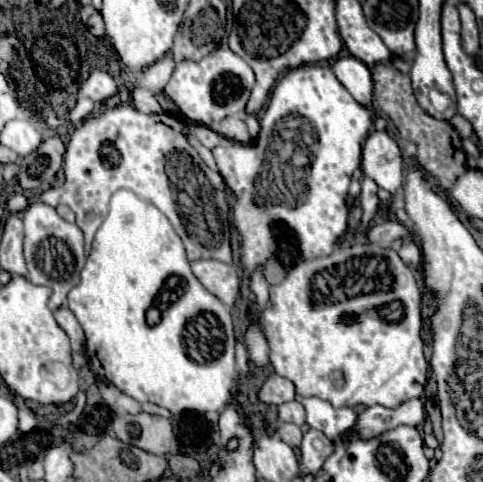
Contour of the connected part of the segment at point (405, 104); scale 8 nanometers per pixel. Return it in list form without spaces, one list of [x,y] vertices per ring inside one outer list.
[[[376,64],[372,66],[372,80],[374,80],[374,100],[380,106],[380,110],[390,116],[390,120],[396,124],[398,132],[402,138],[410,140],[418,148],[416,162],[418,166],[434,176],[440,184],[440,188],[450,190],[460,174],[464,174],[466,168],[466,152],[462,148],[462,138],[460,134],[450,126],[446,120],[436,120],[420,108],[420,104],[414,98],[412,86],[410,86],[410,76],[392,68],[390,64]]]

